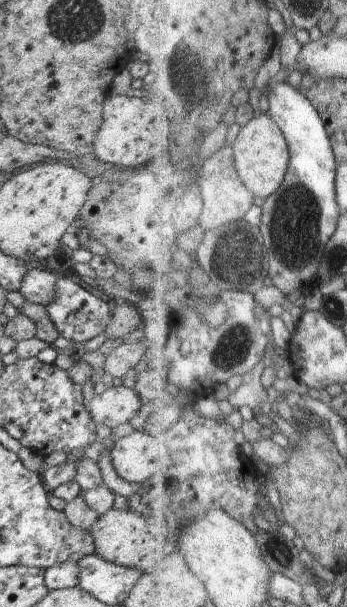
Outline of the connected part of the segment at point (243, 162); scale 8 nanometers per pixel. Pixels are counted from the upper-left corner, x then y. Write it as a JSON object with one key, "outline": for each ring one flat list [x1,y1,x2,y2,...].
{"outline":[[272,114,260,115,243,127,234,142,241,179,257,194,267,199,282,188,292,162,291,144,284,129]]}

